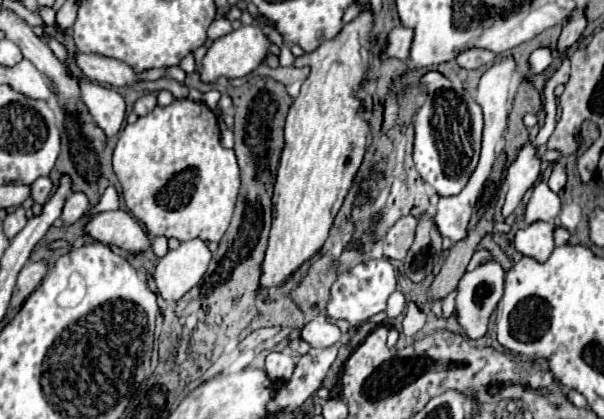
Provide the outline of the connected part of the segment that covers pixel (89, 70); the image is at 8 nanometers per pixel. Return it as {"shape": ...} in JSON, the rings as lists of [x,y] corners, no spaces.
{"shape":[[[77,52],[75,54],[75,62],[81,68],[81,72],[91,80],[91,82],[99,82],[99,84],[109,84],[109,86],[127,86],[139,78],[143,80],[157,80],[165,76],[165,68],[161,70],[147,70],[143,74],[135,74],[131,70],[131,66],[115,60],[115,58],[107,58],[101,54],[85,54],[85,52]]]}

